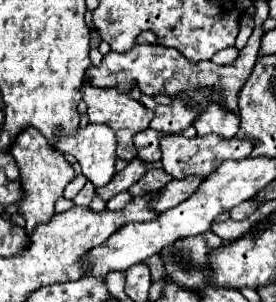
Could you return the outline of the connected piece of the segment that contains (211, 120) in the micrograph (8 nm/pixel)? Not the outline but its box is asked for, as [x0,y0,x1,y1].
[193,104,239,138]

